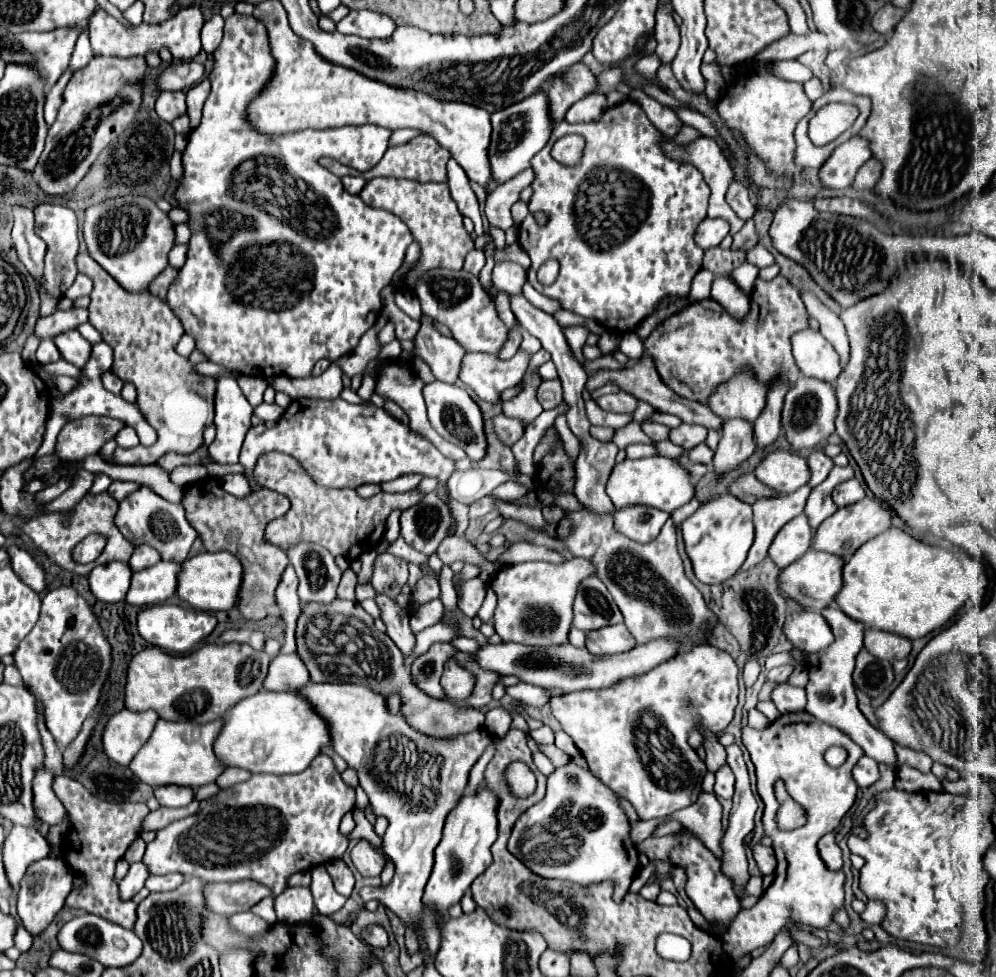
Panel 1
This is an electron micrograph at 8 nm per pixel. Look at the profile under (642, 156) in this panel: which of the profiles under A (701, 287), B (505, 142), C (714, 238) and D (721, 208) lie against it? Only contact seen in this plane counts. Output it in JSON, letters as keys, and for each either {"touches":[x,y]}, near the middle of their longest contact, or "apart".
{"A":{"touches":[692,281]},"B":{"touches":[542,147]},"C":{"touches":[694,235]},"D":{"touches":[691,165]}}

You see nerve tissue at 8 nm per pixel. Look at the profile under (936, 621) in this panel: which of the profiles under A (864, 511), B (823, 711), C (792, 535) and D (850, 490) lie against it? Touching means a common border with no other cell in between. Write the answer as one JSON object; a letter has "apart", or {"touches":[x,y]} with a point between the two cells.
{"A":{"touches":[865,542]},"B":{"touches":[849,615]},"C":"apart","D":"apart"}

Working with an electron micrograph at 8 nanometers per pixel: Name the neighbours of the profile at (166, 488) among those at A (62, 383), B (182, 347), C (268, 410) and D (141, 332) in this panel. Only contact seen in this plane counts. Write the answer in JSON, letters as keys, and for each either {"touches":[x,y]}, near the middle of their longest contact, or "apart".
{"A":"apart","B":"apart","C":"apart","D":{"touches":[133,464]}}

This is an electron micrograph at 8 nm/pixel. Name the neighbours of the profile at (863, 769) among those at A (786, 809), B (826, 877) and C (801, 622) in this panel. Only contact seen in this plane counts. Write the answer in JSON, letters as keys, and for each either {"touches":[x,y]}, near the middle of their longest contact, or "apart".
{"A":"apart","B":{"touches":[852,773]},"C":"apart"}

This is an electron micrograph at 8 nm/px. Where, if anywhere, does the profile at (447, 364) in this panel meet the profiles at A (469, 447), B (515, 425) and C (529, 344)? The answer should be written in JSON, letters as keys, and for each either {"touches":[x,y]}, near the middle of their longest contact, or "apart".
{"A":{"touches":[446,382]},"B":"apart","C":"apart"}

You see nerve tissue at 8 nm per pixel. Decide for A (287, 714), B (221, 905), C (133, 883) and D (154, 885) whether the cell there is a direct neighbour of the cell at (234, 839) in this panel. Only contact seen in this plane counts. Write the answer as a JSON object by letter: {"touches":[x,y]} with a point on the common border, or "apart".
{"A":{"touches":[288,773]},"B":{"touches":[242,880]},"C":{"touches":[145,867]},"D":{"touches":[168,873]}}

